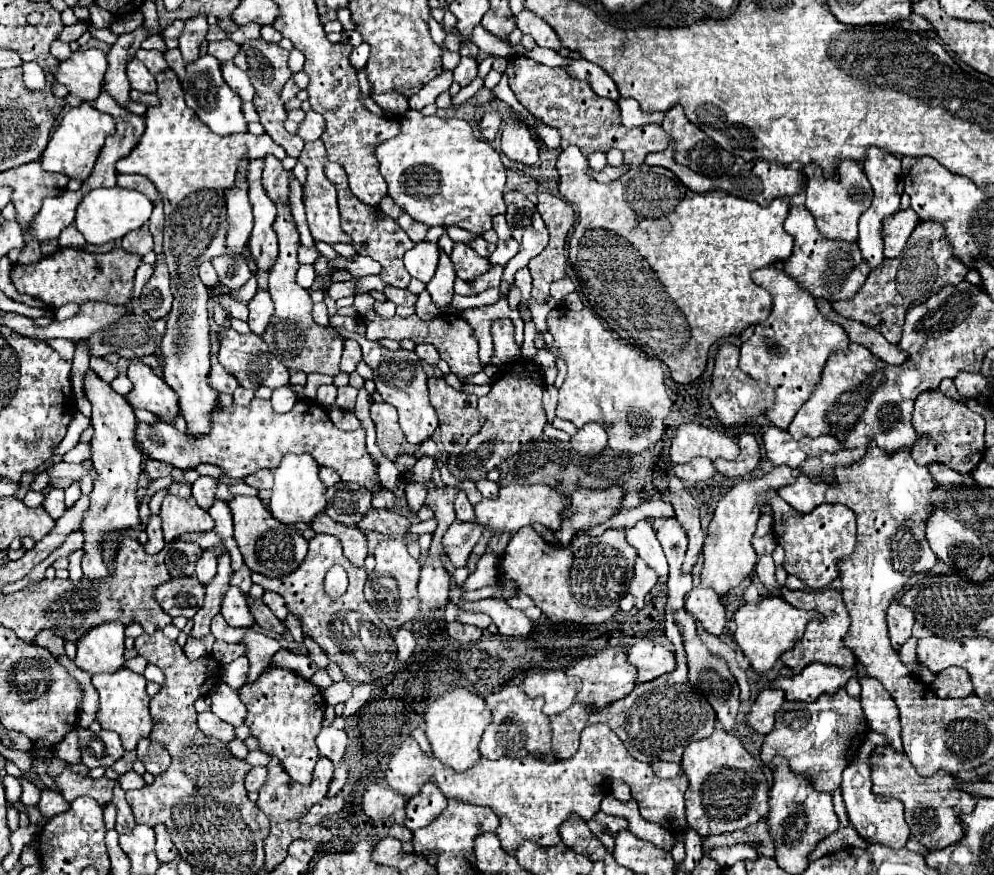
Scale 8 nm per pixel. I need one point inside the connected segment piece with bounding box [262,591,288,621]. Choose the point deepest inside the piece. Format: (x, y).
(273, 600)

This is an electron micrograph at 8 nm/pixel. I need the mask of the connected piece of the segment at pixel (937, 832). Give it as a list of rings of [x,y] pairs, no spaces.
[[[888,745],[874,749],[874,753],[870,755],[870,769],[872,769],[872,791],[882,797],[900,799],[904,803],[906,823],[908,823],[912,835],[924,847],[928,847],[930,851],[936,851],[936,849],[954,845],[962,839],[964,829],[962,829],[958,815],[972,811],[976,805],[976,797],[966,793],[954,775],[940,769],[930,779],[922,777],[916,773],[916,769],[910,763],[906,753],[892,751],[892,747],[888,747]]]

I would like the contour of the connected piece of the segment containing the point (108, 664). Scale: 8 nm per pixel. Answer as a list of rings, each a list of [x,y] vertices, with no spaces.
[[[120,621],[90,627],[78,639],[74,663],[88,673],[112,673],[124,665],[124,625]]]

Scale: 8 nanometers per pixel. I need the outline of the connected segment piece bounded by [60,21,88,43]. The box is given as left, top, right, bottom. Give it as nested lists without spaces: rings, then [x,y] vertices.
[[[80,21],[80,23],[76,23],[76,25],[70,25],[70,27],[64,27],[62,33],[60,33],[60,41],[64,41],[64,43],[76,41],[86,29],[88,29],[88,27],[84,25],[84,21]]]

